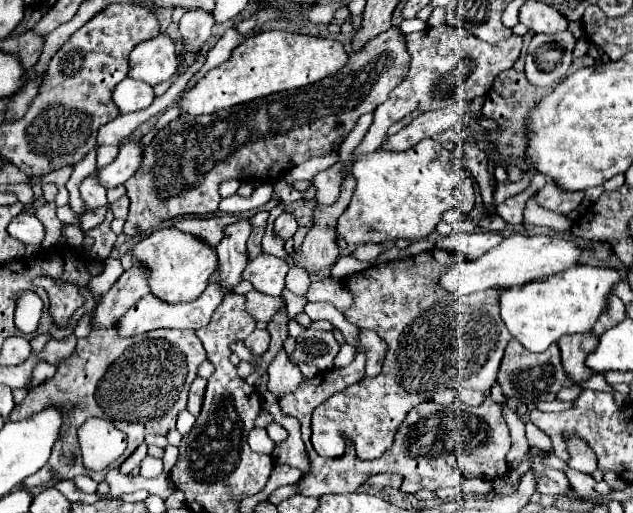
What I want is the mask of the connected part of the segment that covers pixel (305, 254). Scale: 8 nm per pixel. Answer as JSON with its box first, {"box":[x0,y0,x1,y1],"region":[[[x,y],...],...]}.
{"box":[293,173,355,273],"region":[[[349,173],[341,181],[341,195],[333,205],[315,205],[313,207],[313,227],[307,233],[301,249],[293,253],[293,259],[299,267],[307,269],[309,273],[317,273],[329,269],[337,257],[337,219],[345,211],[351,201],[355,189],[355,177]]]}

